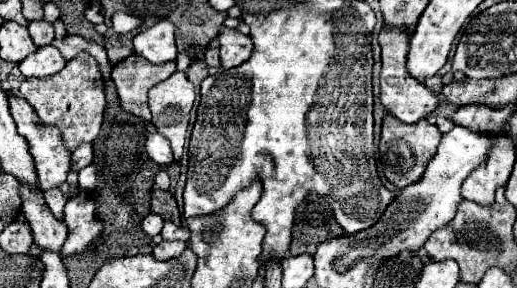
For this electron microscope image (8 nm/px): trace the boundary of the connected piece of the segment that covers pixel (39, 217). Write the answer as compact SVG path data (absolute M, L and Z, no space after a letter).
M21 185L23 193L23 213L31 225L33 239L41 249L61 253L61 247L67 239L67 227L63 221L57 221L53 213L47 209L45 199L41 193L35 193L27 189L27 185Z

